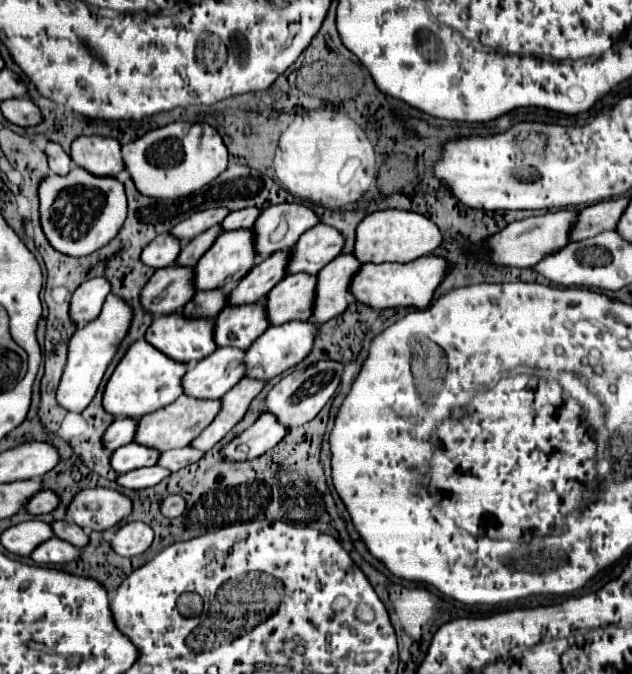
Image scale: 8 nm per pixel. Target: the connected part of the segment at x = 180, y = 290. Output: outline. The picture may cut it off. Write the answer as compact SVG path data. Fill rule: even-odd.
M168 266L156 270L140 292L140 304L152 316L180 312L194 296L192 268Z

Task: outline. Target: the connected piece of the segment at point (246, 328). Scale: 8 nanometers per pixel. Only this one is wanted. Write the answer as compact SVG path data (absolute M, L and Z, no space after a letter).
M264 302L244 304L244 306L228 306L218 312L214 320L214 342L218 348L232 346L240 350L248 350L248 346L264 334L268 328Z

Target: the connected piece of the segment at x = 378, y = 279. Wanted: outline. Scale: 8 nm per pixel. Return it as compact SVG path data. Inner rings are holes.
M422 256L422 258L418 258L414 262L406 262L406 264L372 264L372 262L366 262L350 280L348 290L358 302L368 304L374 310L382 310L382 308L390 308L390 306L426 308L430 304L434 288L442 282L446 268L448 268L448 264L436 256Z

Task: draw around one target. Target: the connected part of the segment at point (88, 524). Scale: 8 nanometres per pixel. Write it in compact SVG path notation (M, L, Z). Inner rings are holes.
M84 488L66 508L66 516L88 530L106 530L128 516L132 510L130 498L110 488Z

